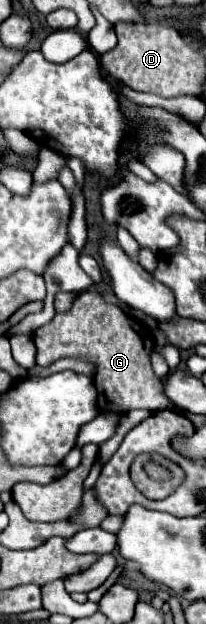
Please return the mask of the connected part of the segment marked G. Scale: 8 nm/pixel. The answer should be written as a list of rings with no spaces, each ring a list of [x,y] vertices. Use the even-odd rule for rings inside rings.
[[[83,291],[75,297],[73,305],[65,313],[55,317],[33,333],[33,339],[41,339],[39,365],[47,367],[63,357],[83,359],[95,365],[97,381],[97,405],[101,411],[127,413],[135,405],[143,405],[147,411],[173,409],[171,401],[163,395],[163,383],[153,373],[149,353],[153,341],[141,333],[141,327],[117,305],[111,305],[97,291]]]

